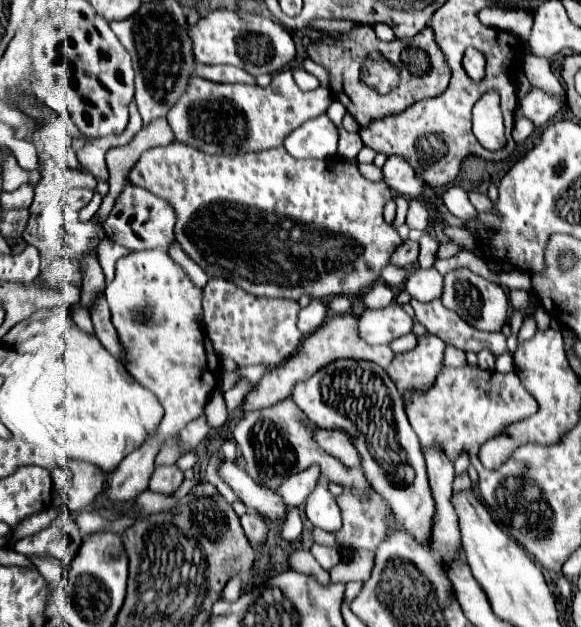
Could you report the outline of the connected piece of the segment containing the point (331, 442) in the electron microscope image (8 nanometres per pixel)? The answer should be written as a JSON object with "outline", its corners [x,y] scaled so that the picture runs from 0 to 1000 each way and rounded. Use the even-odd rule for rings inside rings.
{"outline":[[[544,686],[544,702],[565,724],[582,730],[592,743],[599,743],[599,746],[620,743],[623,730],[620,730],[613,711],[606,708],[606,699],[596,695],[592,689],[585,689],[585,686]]]}

